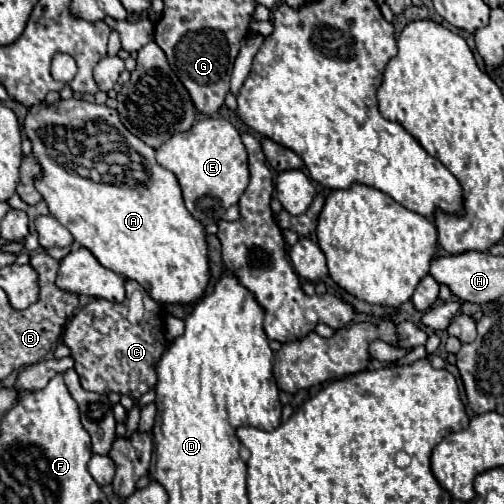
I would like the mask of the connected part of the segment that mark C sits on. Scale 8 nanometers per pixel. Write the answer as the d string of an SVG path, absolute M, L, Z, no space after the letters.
M143 294L145 314L139 324L129 324L127 304L115 304L109 300L93 300L81 308L69 328L63 334L63 342L71 348L75 360L75 372L79 374L81 386L91 392L127 394L139 400L147 390L157 384L157 362L165 350L165 312L161 304Z

